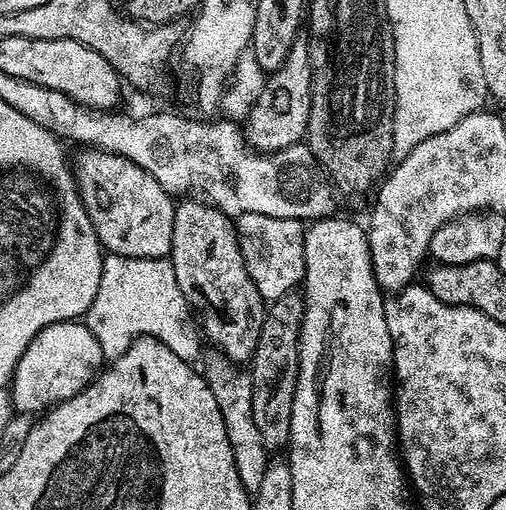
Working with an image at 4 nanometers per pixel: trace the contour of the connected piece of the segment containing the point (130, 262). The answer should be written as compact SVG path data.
M106 254L102 258L99 288L83 321L109 361L121 356L139 337L152 337L165 344L185 362L194 362L201 353L196 339L187 333L189 306L175 279L168 258L133 258Z

